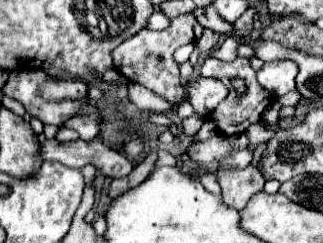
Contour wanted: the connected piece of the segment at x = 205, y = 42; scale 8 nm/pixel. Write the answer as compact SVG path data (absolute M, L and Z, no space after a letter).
M205 28L205 30L203 30L203 36L197 40L197 46L199 46L201 54L207 54L209 50L213 50L213 48L217 46L217 40L219 40L219 34Z

